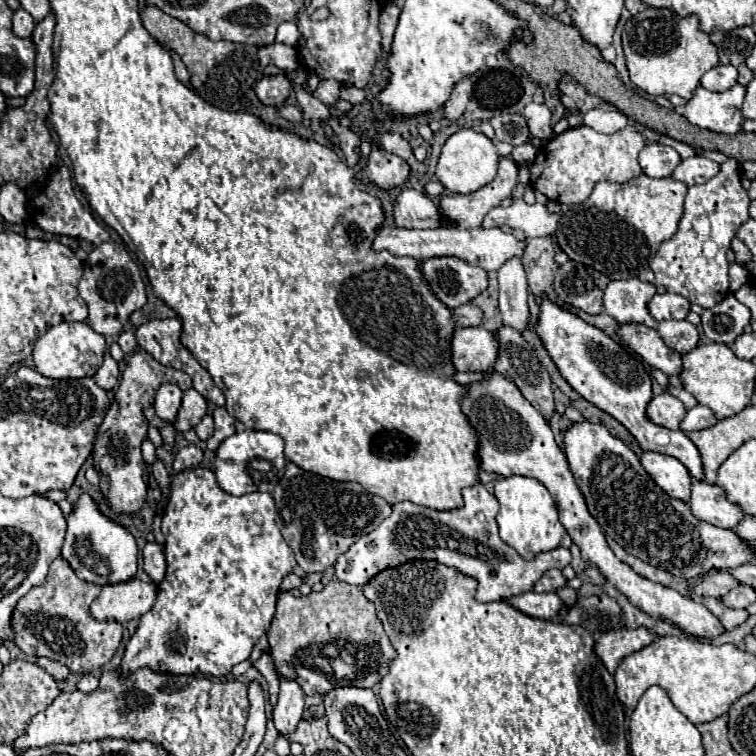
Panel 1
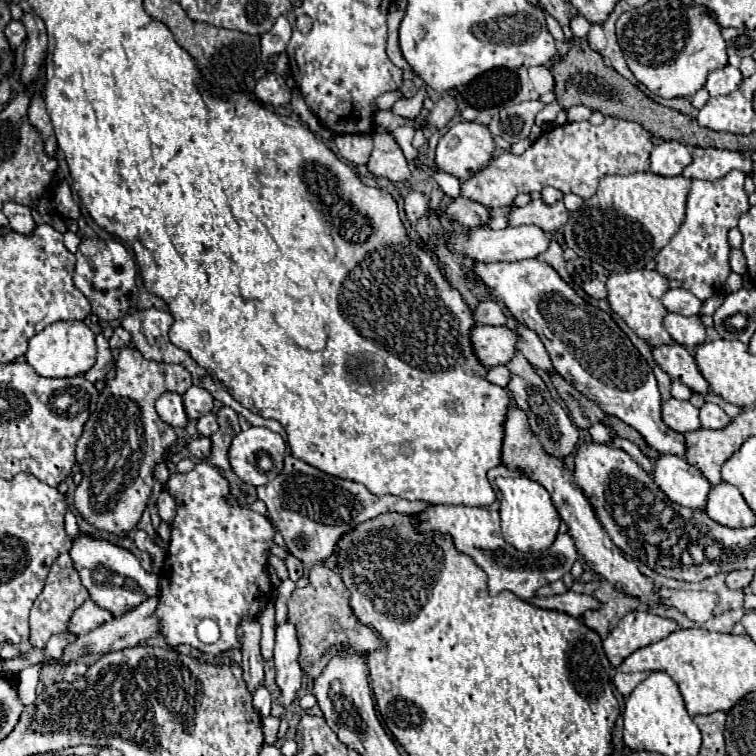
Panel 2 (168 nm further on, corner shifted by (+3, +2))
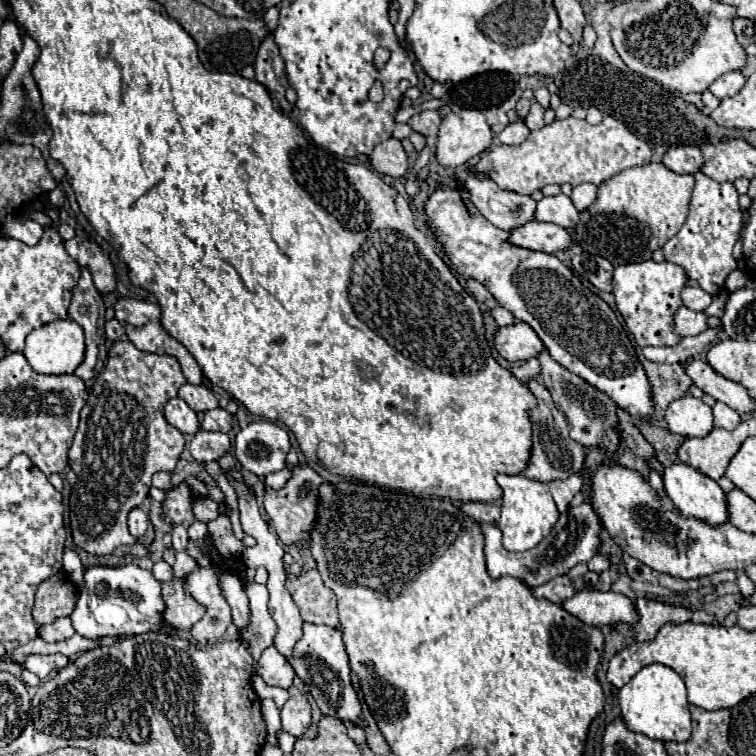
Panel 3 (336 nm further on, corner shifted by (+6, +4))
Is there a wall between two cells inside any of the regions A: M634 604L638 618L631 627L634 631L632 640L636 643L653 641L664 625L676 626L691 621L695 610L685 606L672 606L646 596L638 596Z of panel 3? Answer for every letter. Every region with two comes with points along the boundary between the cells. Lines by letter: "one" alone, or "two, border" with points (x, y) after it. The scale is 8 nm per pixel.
A: one

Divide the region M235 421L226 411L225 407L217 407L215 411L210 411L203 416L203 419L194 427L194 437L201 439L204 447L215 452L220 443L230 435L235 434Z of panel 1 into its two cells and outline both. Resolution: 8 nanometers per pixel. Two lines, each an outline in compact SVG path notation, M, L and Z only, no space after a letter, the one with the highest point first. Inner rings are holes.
M217 407L215 411L210 411L214 420L214 432L210 439L207 439L204 443L204 447L215 452L220 443L230 435L235 434L235 421L234 417L231 417L226 411L225 407Z
M211 412L203 416L203 419L197 423L197 426L194 427L194 437L199 437L201 439L201 444L206 443L207 439L213 436L214 432L214 420Z

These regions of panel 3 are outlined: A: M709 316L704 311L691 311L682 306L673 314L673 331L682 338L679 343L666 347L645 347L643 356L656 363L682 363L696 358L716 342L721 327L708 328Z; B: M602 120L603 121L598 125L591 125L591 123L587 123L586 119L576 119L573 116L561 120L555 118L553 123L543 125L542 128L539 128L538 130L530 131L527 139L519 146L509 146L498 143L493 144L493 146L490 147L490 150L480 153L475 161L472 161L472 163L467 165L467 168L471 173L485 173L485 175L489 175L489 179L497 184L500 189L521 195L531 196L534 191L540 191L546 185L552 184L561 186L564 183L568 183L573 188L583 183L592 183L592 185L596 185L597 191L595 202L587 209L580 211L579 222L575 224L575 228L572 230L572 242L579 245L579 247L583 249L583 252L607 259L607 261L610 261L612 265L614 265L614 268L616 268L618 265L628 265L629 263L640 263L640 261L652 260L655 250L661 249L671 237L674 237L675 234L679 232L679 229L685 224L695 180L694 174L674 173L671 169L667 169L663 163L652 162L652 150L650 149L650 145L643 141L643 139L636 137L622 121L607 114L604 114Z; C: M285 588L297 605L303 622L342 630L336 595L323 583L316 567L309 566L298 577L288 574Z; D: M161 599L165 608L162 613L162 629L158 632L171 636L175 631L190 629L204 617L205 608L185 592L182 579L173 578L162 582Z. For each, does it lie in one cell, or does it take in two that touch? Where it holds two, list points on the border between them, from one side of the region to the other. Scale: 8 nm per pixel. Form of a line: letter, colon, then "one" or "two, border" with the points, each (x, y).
A: two, border (708, 328), (697, 334), (681, 337)
B: two, border (651, 162), (624, 168), (603, 180), (597, 186)
C: one
D: one

